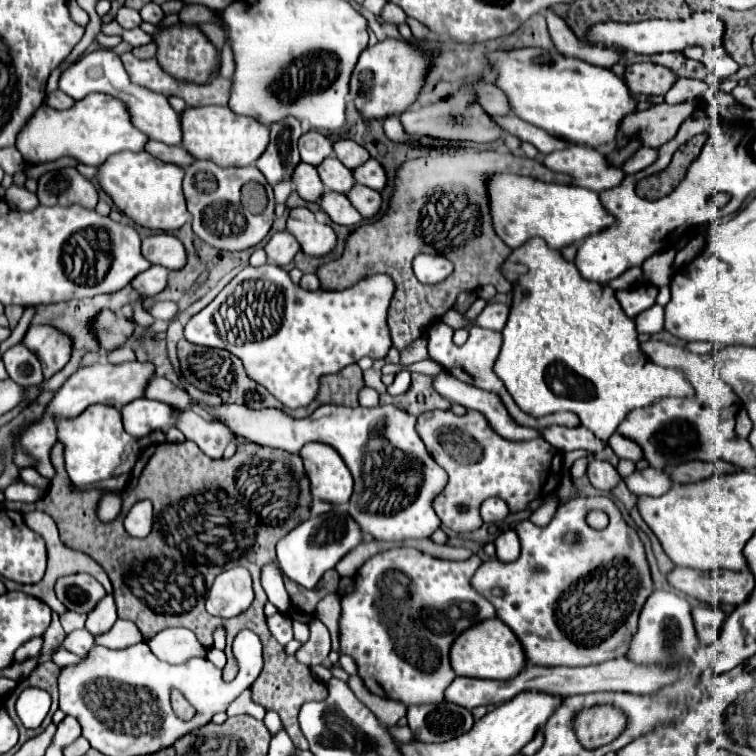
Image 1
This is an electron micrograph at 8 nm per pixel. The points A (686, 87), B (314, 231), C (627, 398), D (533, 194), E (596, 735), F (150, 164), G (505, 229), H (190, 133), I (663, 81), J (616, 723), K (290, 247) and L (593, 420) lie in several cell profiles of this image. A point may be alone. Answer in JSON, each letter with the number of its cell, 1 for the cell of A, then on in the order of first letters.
{"A":1,"B":2,"C":3,"D":4,"E":5,"F":6,"G":4,"H":7,"I":8,"J":5,"K":9,"L":3}

